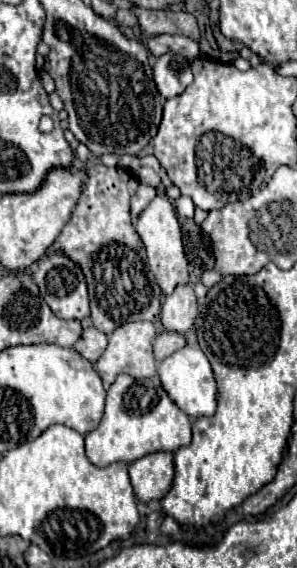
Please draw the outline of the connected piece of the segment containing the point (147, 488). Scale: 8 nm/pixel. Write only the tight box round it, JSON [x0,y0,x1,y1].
[128,452,174,502]

